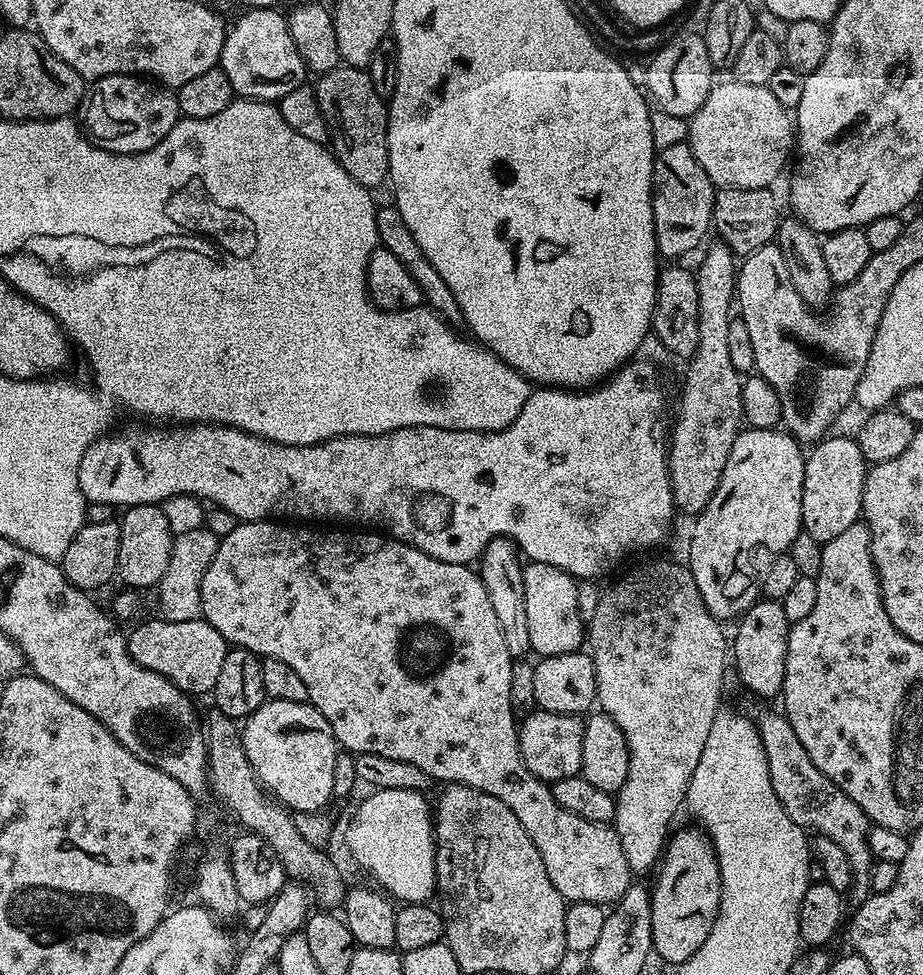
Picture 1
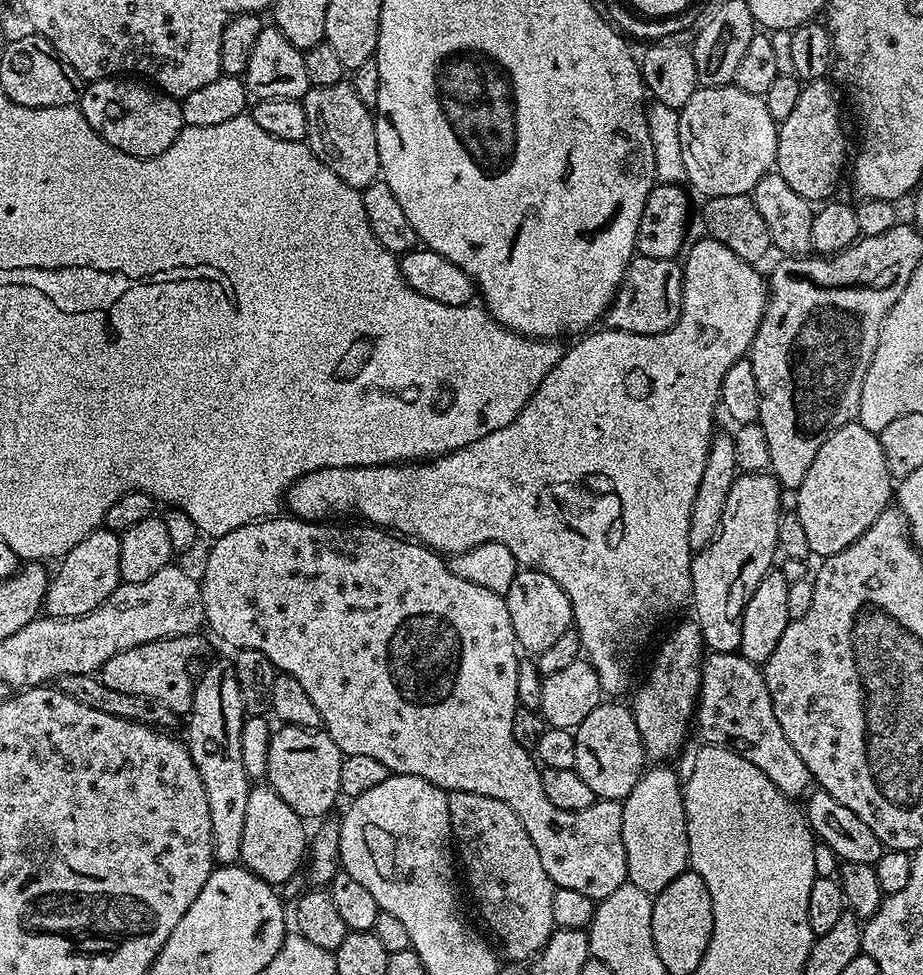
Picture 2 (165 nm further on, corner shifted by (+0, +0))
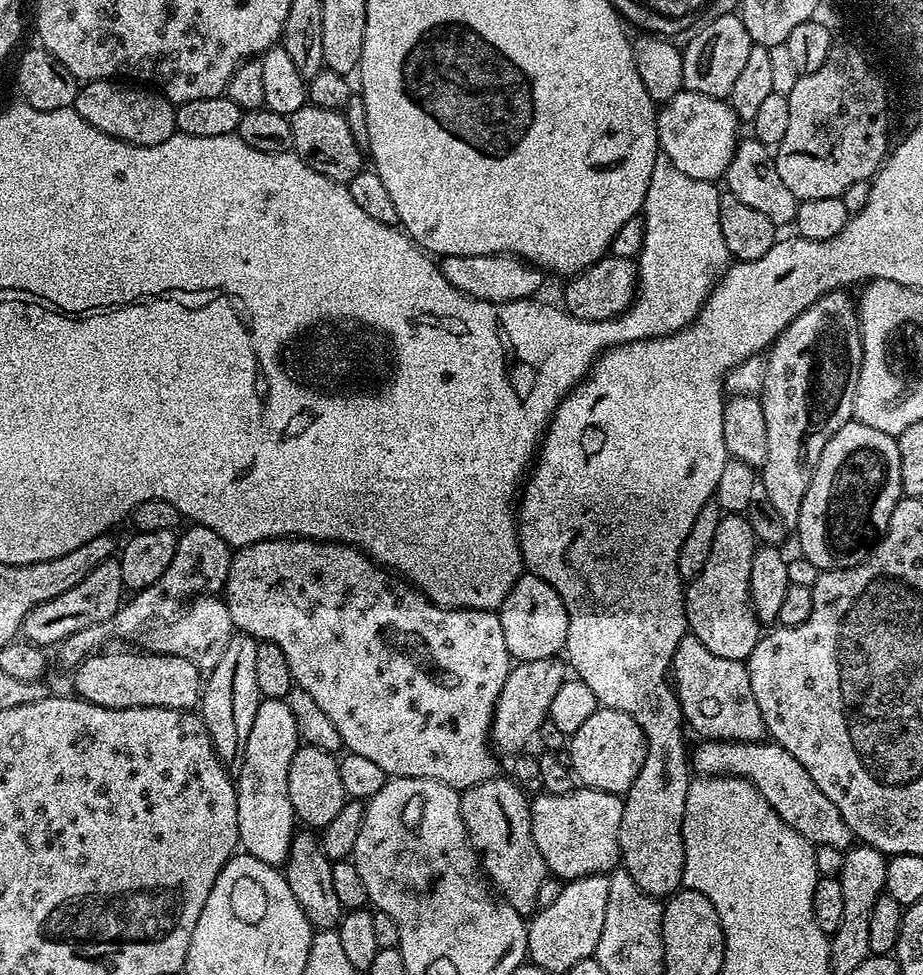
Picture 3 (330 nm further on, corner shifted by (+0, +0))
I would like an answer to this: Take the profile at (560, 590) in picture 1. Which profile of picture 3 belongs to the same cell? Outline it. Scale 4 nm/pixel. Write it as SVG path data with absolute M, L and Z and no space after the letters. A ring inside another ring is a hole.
M522 574L518 582L506 594L506 598L498 605L498 615L502 622L502 638L506 638L506 650L512 655L513 661L559 657L564 652L568 615L562 598L558 598L558 590L550 586L550 582L542 582L542 578L531 574Z

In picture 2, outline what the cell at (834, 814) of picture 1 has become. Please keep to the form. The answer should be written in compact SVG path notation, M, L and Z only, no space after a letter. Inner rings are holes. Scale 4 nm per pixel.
M739 651L705 655L694 724L700 727L700 736L704 739L701 741L705 745L733 748L739 756L746 758L746 762L754 762L754 766L758 766L758 770L762 770L784 796L803 797L813 787L810 770L806 770L802 758L798 758L794 746L790 746L774 714L774 702L770 702L770 690L766 690L763 671Z

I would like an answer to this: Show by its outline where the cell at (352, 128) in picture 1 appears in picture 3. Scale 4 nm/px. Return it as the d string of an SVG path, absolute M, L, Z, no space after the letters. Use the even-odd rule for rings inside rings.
M304 103L291 117L292 122L292 151L306 162L318 174L347 184L362 170L360 156L362 149L354 142L354 134L350 134L350 126L346 126L343 111L334 108L320 108L317 104Z

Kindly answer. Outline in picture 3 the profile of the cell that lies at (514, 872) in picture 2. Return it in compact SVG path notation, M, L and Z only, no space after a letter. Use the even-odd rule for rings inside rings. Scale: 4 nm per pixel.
M493 778L460 792L462 822L480 867L494 885L495 891L507 904L514 906L514 910L532 914L537 911L538 889L550 873L542 854L538 854L538 846L534 846L529 797L513 779L500 779Z

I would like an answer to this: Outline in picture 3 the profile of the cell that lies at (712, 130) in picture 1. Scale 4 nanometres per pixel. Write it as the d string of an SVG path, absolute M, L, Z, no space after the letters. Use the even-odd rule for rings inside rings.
M681 90L656 114L656 133L663 159L674 162L682 174L690 174L690 178L699 180L716 182L723 177L738 143L736 127L736 115L724 100L687 90Z

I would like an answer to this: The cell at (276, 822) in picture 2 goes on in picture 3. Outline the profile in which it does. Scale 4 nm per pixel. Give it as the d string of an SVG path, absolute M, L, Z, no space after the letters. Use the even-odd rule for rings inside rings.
M261 699L258 706L258 714L254 714L254 726L250 726L250 738L246 738L244 757L241 758L238 765L240 777L237 775L234 780L236 801L238 802L239 847L247 855L258 858L258 862L280 866L288 858L290 842L298 828L296 812L292 808L290 794L288 793L288 771L290 770L290 762L294 758L297 748L301 747L301 744L298 725L294 722L294 714L290 714L290 706L287 699Z

